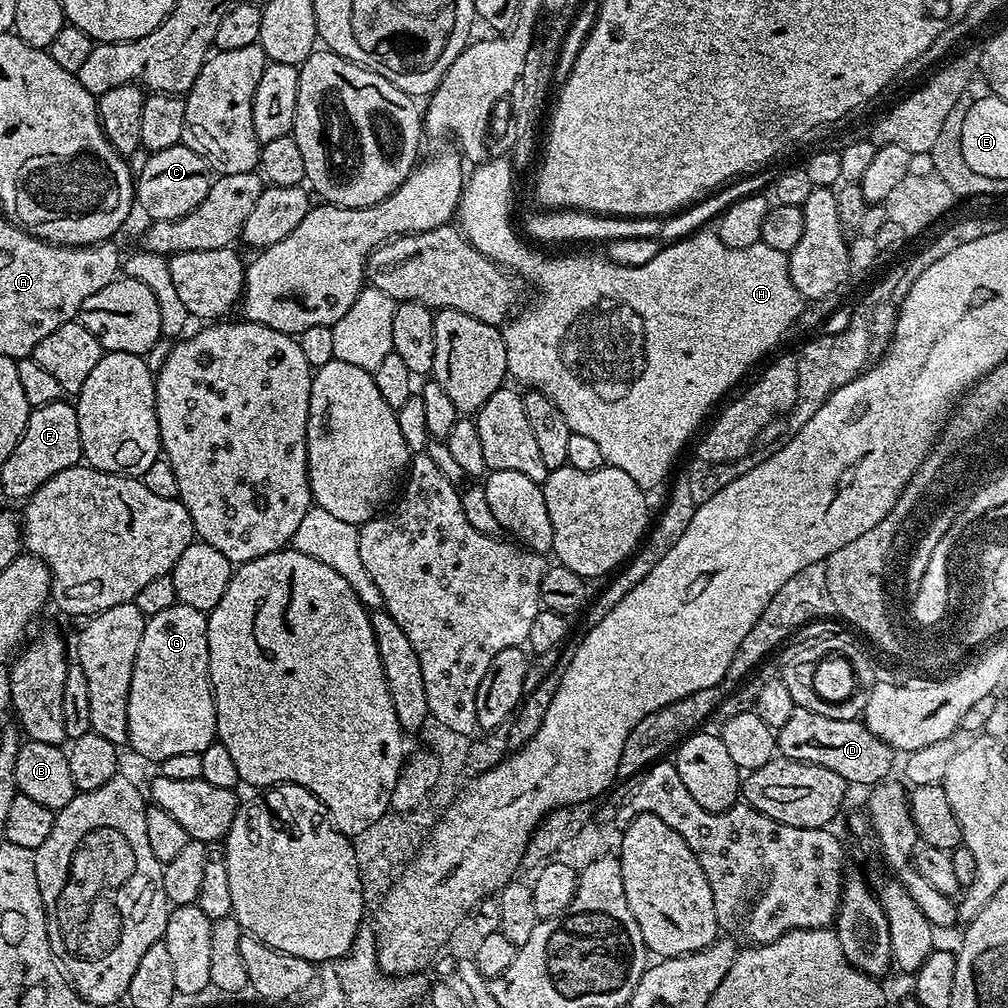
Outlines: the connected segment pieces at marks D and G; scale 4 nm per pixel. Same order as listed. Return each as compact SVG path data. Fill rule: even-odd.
M796 708L786 726L776 732L776 746L779 755L787 760L826 766L834 770L834 774L842 774L842 778L852 786L875 786L893 775L894 749L882 742L882 738L873 734L859 719L826 718L826 714L814 714L814 710Z
M176 603L158 614L147 617L142 630L142 642L138 642L138 658L134 658L134 678L130 678L130 702L128 703L128 744L140 756L159 762L170 758L173 754L190 754L204 752L216 740L216 707L212 697L212 683L208 677L208 618L194 606Z

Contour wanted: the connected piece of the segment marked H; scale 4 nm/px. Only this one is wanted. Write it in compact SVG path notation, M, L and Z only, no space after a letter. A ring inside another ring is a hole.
M488 158L477 163L473 168L476 169L470 172L464 186L464 193L460 195L458 209L460 231L476 249L486 254L486 258L515 272L531 287L533 284L537 292L536 301L528 309L525 307L519 315L509 319L503 325L508 376L516 379L517 385L525 384L523 386L525 389L541 392L543 396L550 398L554 406L562 410L562 418L566 418L572 432L586 434L602 449L605 465L618 470L626 470L626 474L630 474L630 478L634 478L634 482L638 482L640 488L651 490L655 484L660 484L667 478L668 471L671 470L672 463L676 460L676 455L683 450L684 443L695 434L696 427L703 422L704 415L712 408L712 403L735 380L742 379L744 371L755 360L762 359L787 334L788 327L795 320L801 319L802 297L788 272L787 255L774 250L774 246L766 246L763 242L745 248L731 248L720 241L715 231L701 230L693 232L691 236L682 240L665 243L664 249L657 256L650 257L645 264L619 264L618 261L607 260L604 256L543 256L542 253L535 252L536 248L531 243L523 244L520 241L522 236L517 225L516 228L512 225L512 208L508 205L508 199L512 196L512 176L514 176L512 161L508 158L503 158L503 160Z

